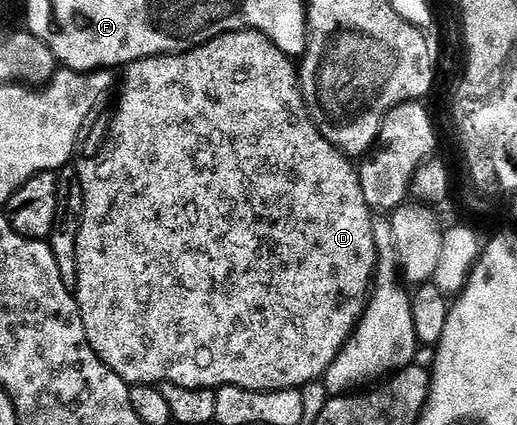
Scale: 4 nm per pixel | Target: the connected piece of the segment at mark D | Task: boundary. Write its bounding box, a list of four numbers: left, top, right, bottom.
[74,31,378,391]

